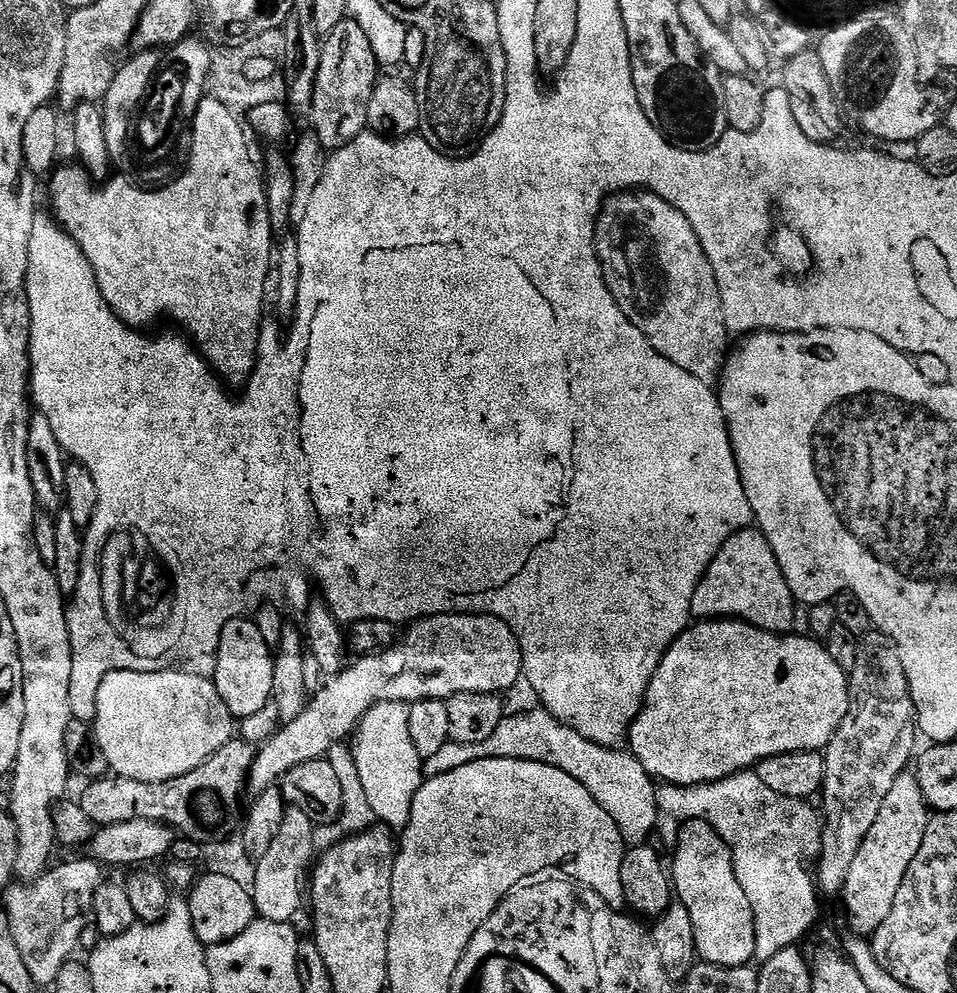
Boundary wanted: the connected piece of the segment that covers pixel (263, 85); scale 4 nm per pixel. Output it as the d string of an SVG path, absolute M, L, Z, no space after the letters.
M281 28L268 30L243 45L229 47L228 54L224 56L215 55L212 60L211 74L207 81L207 89L210 91L211 99L221 102L238 117L246 116L250 110L262 106L263 103L283 103L288 97L288 83L283 73L277 72L272 78L254 83L246 79L244 65L249 57L256 58L259 55L277 57L278 52L286 51L288 40L285 34L286 32Z

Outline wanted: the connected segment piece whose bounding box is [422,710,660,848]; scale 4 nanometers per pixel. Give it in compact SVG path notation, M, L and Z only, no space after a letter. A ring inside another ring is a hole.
M543 710L520 712L517 716L505 715L498 730L494 730L494 734L486 738L486 742L478 742L471 745L471 748L467 744L451 742L442 746L438 754L423 757L425 777L441 776L458 766L466 766L470 756L474 760L514 758L542 762L546 766L554 766L570 774L570 778L582 782L582 786L586 786L586 790L590 791L591 797L606 810L606 814L614 820L619 836L630 848L645 845L658 818L660 819L654 781L642 766L642 762L638 762L638 758L632 755L631 751L598 746L582 738L578 730L558 722L558 718Z

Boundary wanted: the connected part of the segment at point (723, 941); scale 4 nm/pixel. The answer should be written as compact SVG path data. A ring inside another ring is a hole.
M686 820L679 825L676 840L676 857L670 864L671 886L675 899L689 911L693 923L696 955L703 963L717 964L723 968L743 968L753 963L756 955L756 919L750 906L750 898L738 883L734 874L732 850L722 842L722 838L710 825L701 820Z

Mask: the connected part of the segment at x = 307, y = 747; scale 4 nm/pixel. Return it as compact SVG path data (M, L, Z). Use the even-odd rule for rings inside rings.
M426 616L415 621L389 648L377 650L372 656L359 657L337 673L325 679L320 688L309 699L307 706L294 718L294 722L283 725L259 745L252 769L248 774L246 788L253 797L258 797L268 787L283 781L284 775L294 766L302 766L311 760L327 757L328 751L336 744L343 744L355 731L358 721L378 702L402 702L409 706L423 700L448 701L454 694L504 694L507 688L521 683L524 663L516 636L502 622L493 616Z

